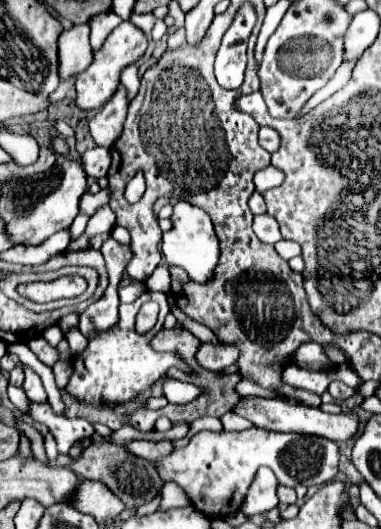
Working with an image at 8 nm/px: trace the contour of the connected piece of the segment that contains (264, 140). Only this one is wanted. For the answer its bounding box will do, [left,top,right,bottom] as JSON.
[259,127,279,153]

